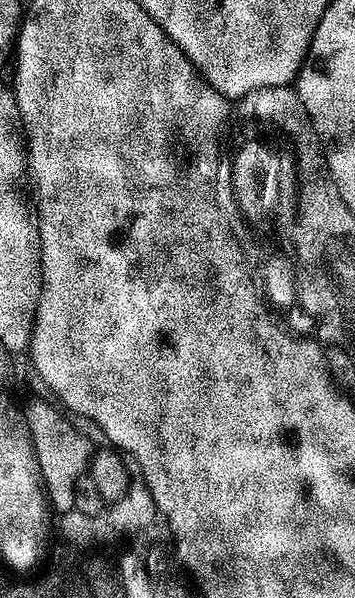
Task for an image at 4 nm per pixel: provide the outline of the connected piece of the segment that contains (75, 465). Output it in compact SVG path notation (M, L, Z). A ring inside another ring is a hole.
M41 398L31 399L24 405L24 420L37 454L48 501L52 509L57 510L56 513L62 514L75 509L76 484L90 467L93 445L79 432L74 421L62 409L57 410L57 406L52 401L49 402Z

